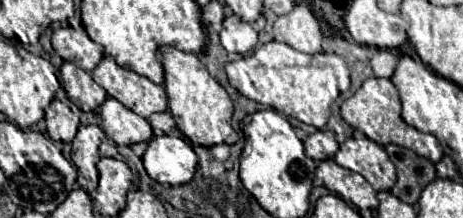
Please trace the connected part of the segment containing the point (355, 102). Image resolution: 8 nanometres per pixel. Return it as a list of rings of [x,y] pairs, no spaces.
[[[367,79],[359,91],[347,99],[343,105],[341,105],[341,117],[353,127],[353,129],[359,129],[363,131],[371,141],[379,143],[379,145],[389,145],[389,143],[395,143],[395,145],[401,145],[401,147],[407,147],[407,149],[413,149],[417,155],[421,157],[429,157],[433,163],[437,163],[441,157],[443,157],[443,149],[439,145],[439,141],[433,137],[433,135],[425,135],[421,131],[417,131],[415,127],[407,125],[403,119],[401,119],[401,101],[399,101],[399,91],[397,87],[393,85],[391,79]]]

